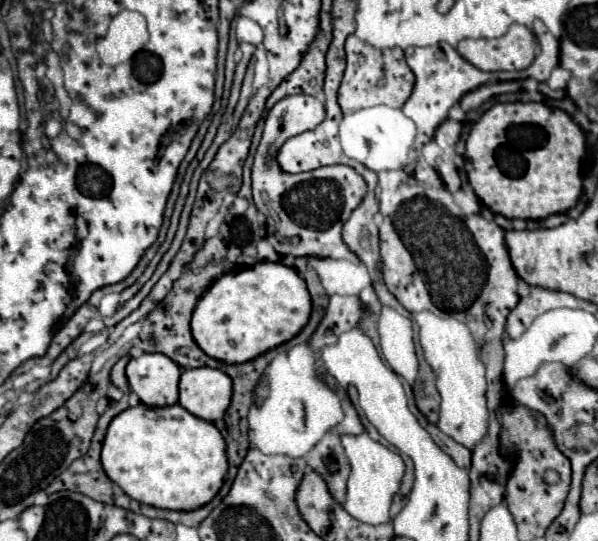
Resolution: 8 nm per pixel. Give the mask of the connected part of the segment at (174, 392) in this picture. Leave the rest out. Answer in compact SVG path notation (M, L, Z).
M144 353L138 359L130 359L126 367L130 391L148 407L164 407L178 401L180 373L180 365L160 353Z

